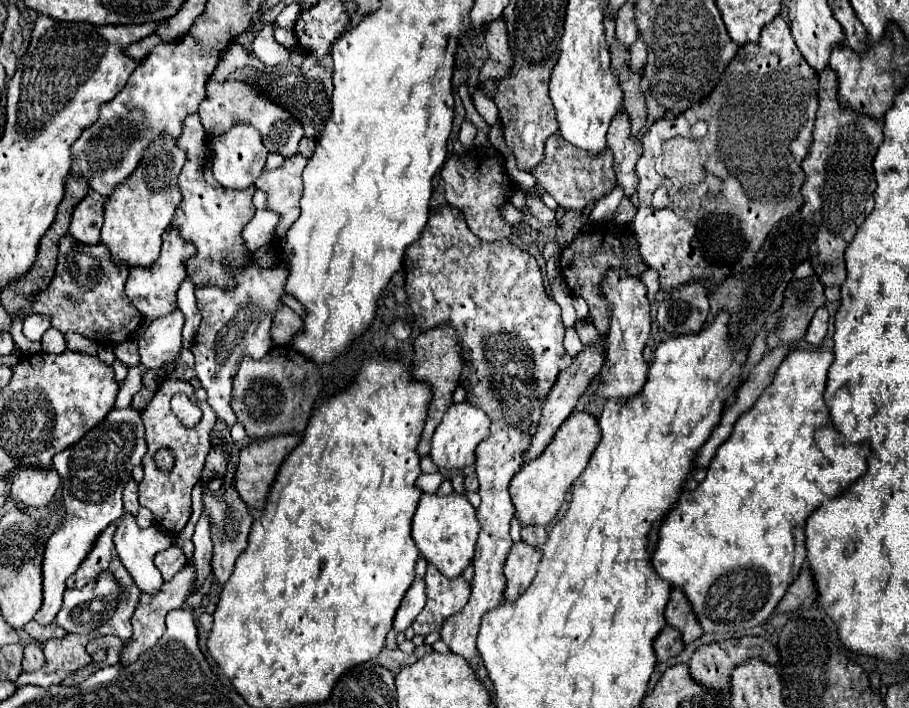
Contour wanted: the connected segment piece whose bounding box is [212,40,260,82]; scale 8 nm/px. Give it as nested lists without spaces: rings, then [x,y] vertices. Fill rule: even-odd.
[[[232,40],[230,46],[220,54],[220,60],[218,60],[218,66],[216,66],[212,78],[224,82],[232,72],[246,68],[246,66],[256,68],[256,66],[260,66],[260,62],[258,62],[258,58],[252,58],[244,46],[240,46],[236,40]]]

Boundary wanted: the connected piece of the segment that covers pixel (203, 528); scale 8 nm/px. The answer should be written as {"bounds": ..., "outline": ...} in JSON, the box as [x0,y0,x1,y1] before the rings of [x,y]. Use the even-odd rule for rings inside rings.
{"bounds":[192,512,212,588],"outline":[[[202,512],[198,524],[196,524],[196,532],[192,536],[194,542],[194,566],[196,566],[196,574],[198,574],[198,584],[196,588],[200,588],[206,580],[206,576],[210,574],[210,560],[212,560],[212,538],[210,538],[210,518],[206,512]]]}

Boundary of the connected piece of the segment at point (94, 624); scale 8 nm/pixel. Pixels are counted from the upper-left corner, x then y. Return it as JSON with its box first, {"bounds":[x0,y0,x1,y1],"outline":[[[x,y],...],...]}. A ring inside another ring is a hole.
{"bounds":[56,572,122,634],"outline":[[[104,572],[96,584],[68,588],[64,592],[64,604],[56,616],[56,624],[66,632],[90,634],[112,618],[120,594],[122,588],[108,572]]]}

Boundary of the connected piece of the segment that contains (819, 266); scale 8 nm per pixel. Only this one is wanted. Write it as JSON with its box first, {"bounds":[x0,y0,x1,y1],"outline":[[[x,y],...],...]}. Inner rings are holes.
{"bounds":[802,66,884,286],"outline":[[[828,66],[820,74],[818,88],[818,112],[814,126],[814,142],[808,156],[802,162],[806,174],[802,196],[804,208],[802,218],[818,226],[816,238],[810,246],[810,262],[824,286],[840,286],[846,278],[844,268],[844,250],[852,242],[858,226],[856,218],[864,212],[866,200],[876,190],[876,178],[872,170],[872,160],[884,138],[882,124],[872,116],[860,116],[844,108],[838,100],[838,78],[836,72]]]}

